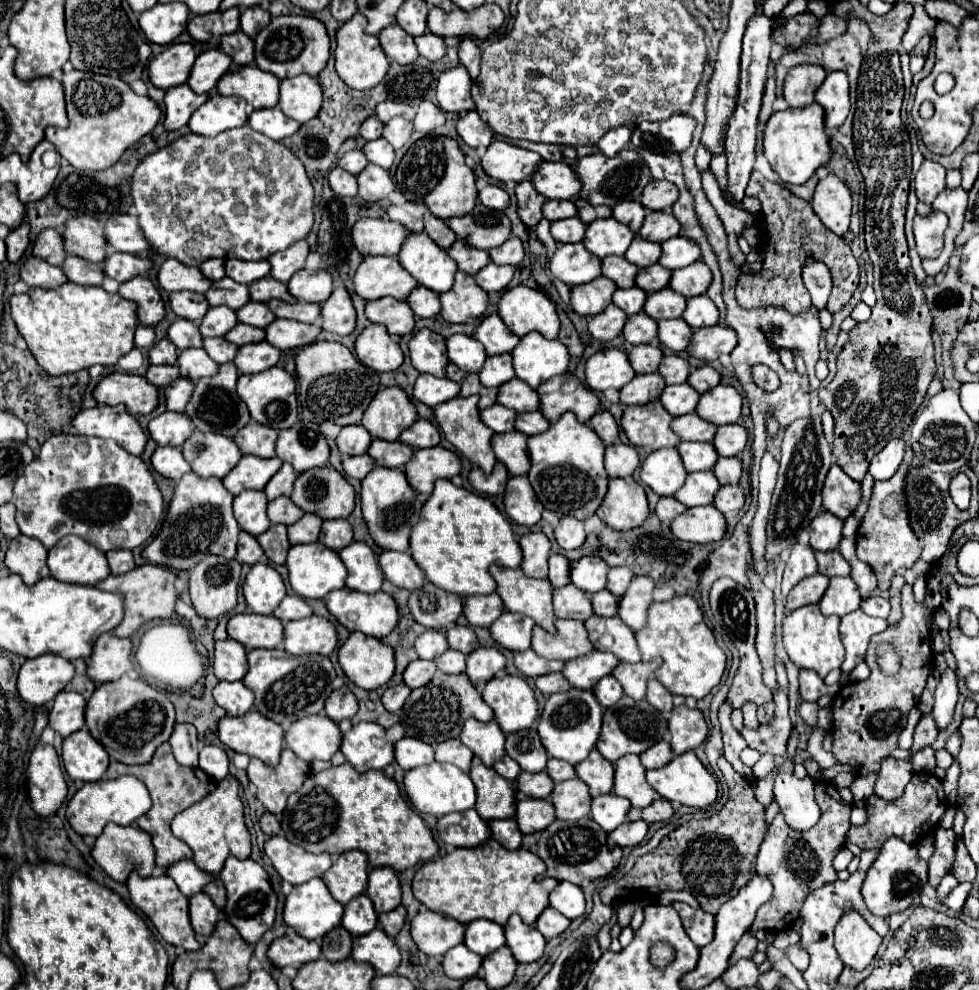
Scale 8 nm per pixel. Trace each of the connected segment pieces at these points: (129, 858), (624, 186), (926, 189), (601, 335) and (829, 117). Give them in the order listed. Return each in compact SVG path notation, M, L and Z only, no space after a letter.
M107 824L103 834L97 838L93 850L91 850L95 862L111 876L115 882L125 882L129 872L135 870L139 876L151 876L155 870L155 848L151 842L151 836L137 826L119 826L119 824Z
M621 150L613 158L605 154L593 154L593 156L579 158L575 172L579 174L579 180L583 182L583 190L579 192L579 198L587 198L587 202L591 202L593 206L599 206L599 204L615 206L623 200L639 200L643 188L651 180L647 164L635 150Z
M925 160L914 179L917 198L925 204L933 204L935 196L945 188L945 168L939 162Z
M609 304L601 314L593 316L589 320L589 332L593 334L593 338L607 342L607 340L613 340L623 334L625 322L627 322L627 314L623 310L619 310L619 306Z
M829 72L815 94L815 102L825 108L825 126L837 128L845 122L851 110L849 78L843 72Z

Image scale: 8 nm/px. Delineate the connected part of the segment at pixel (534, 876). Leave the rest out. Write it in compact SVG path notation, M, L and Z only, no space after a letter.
M489 840L477 848L455 848L451 854L425 862L413 878L413 894L433 912L447 914L461 924L477 918L507 924L511 914L519 914L525 924L533 924L549 906L549 894L559 884L549 878L547 866L537 854L525 848L505 850L499 842Z

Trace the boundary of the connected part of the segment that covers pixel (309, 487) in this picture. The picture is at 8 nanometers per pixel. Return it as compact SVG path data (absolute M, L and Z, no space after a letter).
M327 464L299 474L291 500L301 510L319 514L323 520L349 518L355 508L355 488Z

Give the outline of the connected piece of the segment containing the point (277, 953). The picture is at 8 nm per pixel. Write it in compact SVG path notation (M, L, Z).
M287 930L285 936L277 938L271 946L267 956L271 958L271 962L279 968L283 966L303 966L307 962L319 960L321 958L321 946L315 940L307 940L303 936L299 936L293 930Z

